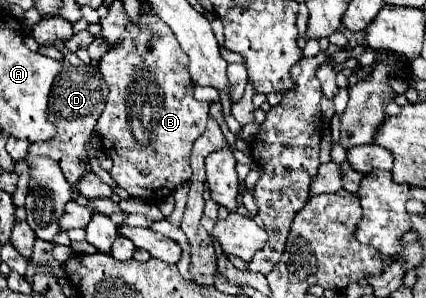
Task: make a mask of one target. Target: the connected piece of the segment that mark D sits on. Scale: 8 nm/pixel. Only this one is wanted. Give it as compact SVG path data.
M70 51L64 53L64 61L60 65L62 65L60 75L56 75L56 83L52 85L50 107L48 107L50 119L56 125L58 133L48 143L30 145L30 153L52 157L60 165L66 181L76 185L80 181L80 177L84 175L84 171L86 171L86 149L84 149L84 145L90 139L90 135L94 133L96 121L98 121L100 113L104 111L106 97L108 97L108 87L98 77L98 73L96 73L98 69L94 69L92 65L82 63Z

